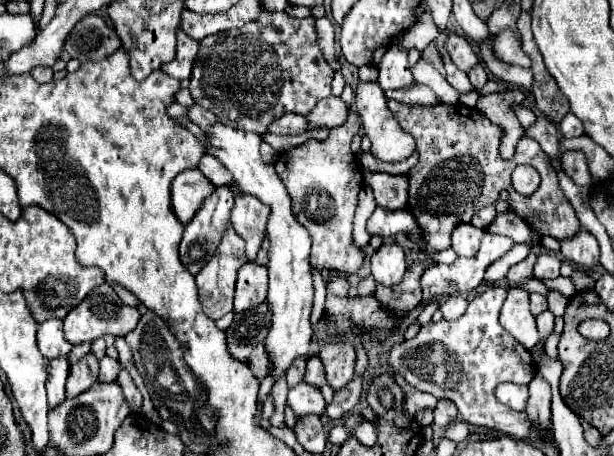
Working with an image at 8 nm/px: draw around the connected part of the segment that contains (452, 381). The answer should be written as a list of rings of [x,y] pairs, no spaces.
[[[491,287],[481,291],[461,319],[427,323],[411,339],[395,345],[389,353],[389,365],[401,373],[405,381],[431,381],[431,395],[437,399],[451,399],[463,421],[497,429],[517,439],[529,439],[529,417],[523,411],[513,411],[495,397],[499,383],[529,385],[535,377],[535,363],[531,353],[517,343],[499,323],[501,303],[505,301],[505,287]]]

